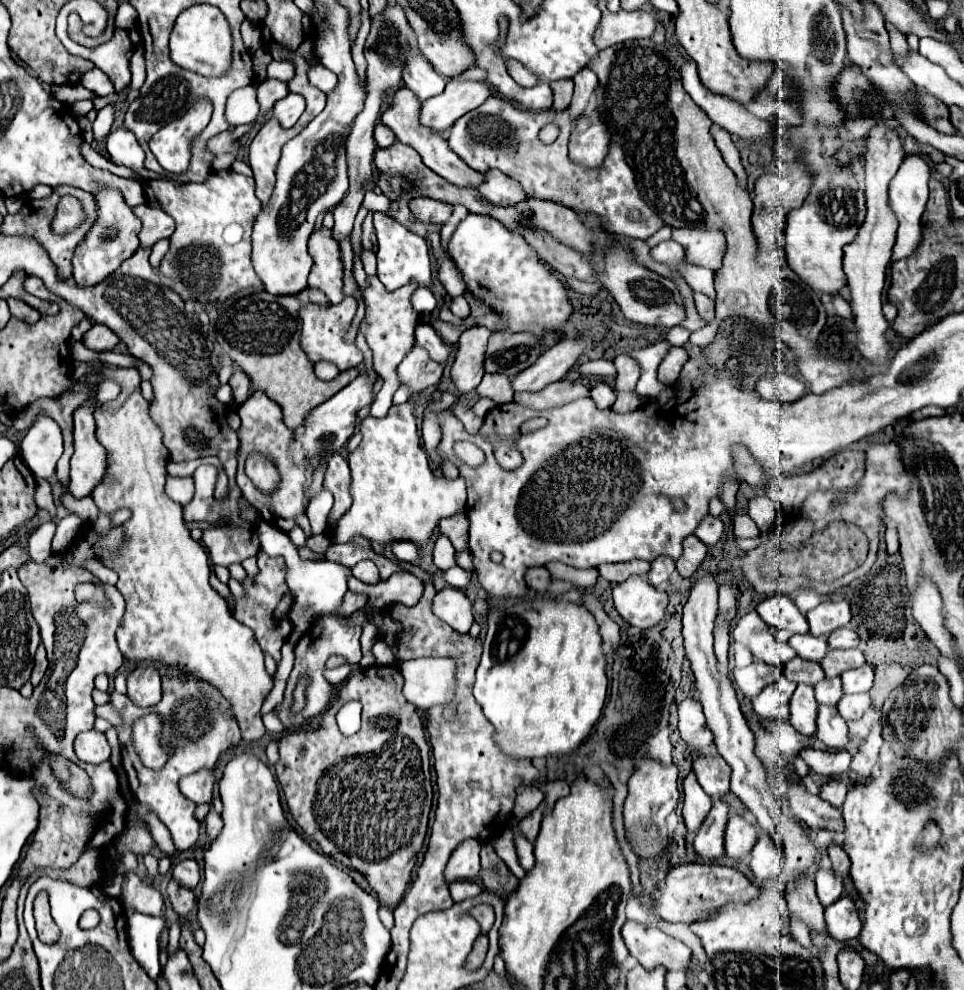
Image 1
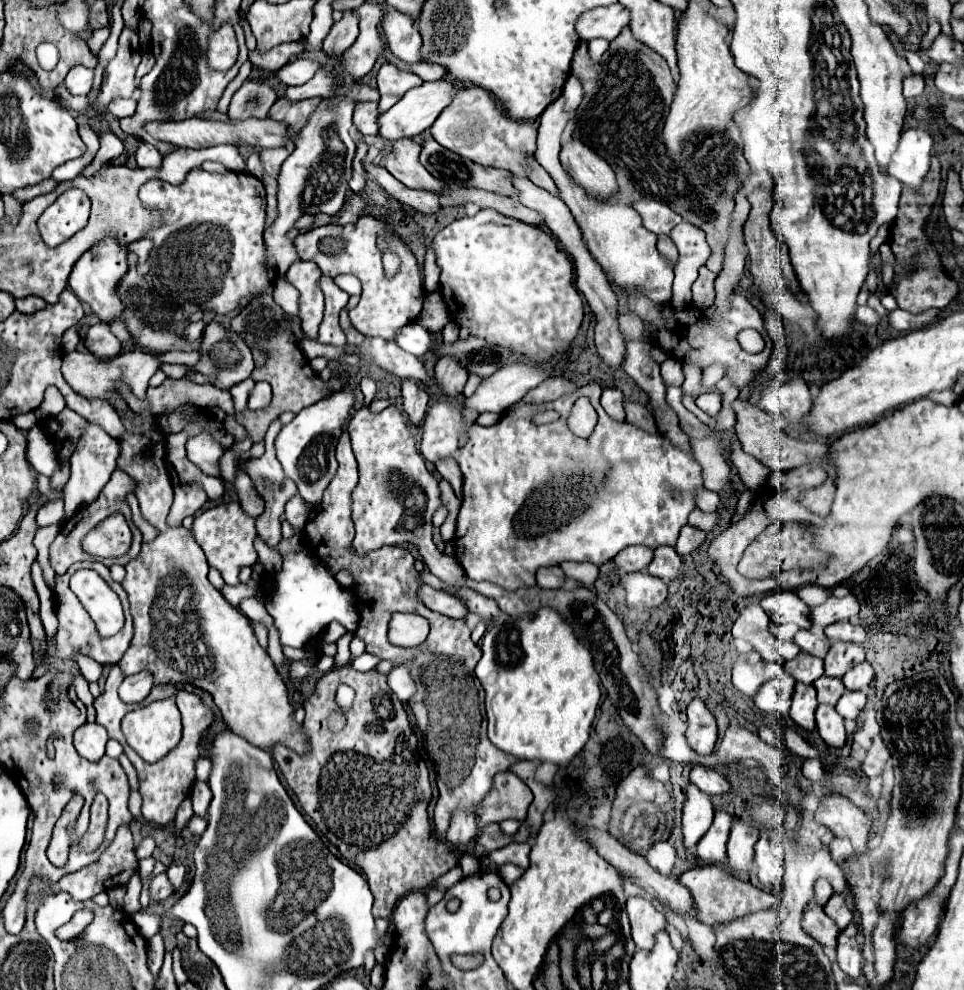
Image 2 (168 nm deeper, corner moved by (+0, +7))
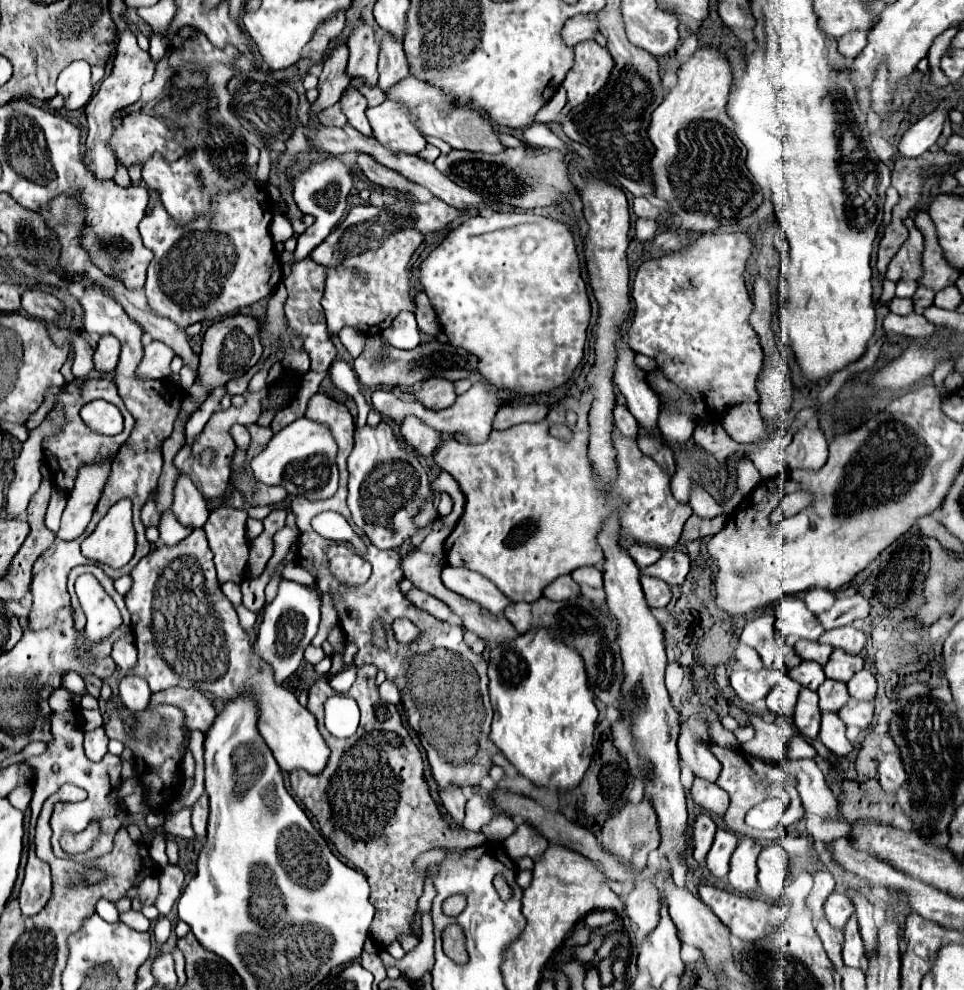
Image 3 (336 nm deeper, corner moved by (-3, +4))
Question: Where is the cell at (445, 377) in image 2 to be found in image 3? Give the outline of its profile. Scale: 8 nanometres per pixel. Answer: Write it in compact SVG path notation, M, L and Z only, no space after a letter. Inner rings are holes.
M427 379L423 381L421 389L415 391L415 399L433 411L449 407L449 403L453 403L455 397L457 395L455 395L453 383L445 379Z

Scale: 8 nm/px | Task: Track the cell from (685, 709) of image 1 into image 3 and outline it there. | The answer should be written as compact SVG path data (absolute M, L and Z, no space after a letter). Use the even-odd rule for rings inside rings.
M691 717L681 731L679 757L695 777L713 783L721 773L721 763L709 751L709 743L711 739L703 717Z

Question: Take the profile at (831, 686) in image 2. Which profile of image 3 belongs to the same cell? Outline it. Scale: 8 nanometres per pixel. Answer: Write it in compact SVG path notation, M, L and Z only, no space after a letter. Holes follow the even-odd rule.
M825 679L819 685L817 693L819 693L819 707L821 707L821 711L833 711L833 713L837 713L851 699L849 693L847 693L845 683L833 681L833 679Z

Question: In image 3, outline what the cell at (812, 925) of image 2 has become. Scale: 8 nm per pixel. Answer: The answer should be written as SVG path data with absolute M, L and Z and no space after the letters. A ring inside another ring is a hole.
M821 919L817 923L817 935L821 937L823 941L823 947L829 955L829 959L833 961L835 969L841 969L843 967L843 959L841 959L841 945L843 945L843 931L837 931L829 925L827 919Z

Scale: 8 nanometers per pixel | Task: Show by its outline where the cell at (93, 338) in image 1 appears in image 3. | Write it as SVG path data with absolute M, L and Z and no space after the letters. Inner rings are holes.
M101 337L97 349L95 349L95 355L93 355L93 365L99 373L111 373L115 371L117 367L117 361L119 361L119 341L115 337Z

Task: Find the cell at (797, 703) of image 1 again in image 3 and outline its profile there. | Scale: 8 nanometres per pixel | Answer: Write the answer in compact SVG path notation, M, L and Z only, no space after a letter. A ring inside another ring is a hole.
M801 689L799 703L795 709L795 725L805 739L815 739L819 735L819 697L815 691Z

